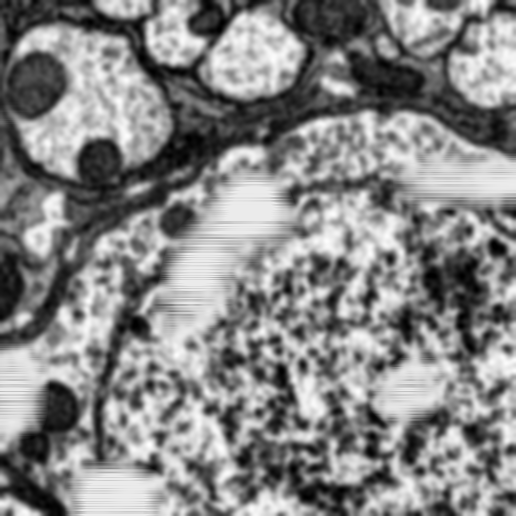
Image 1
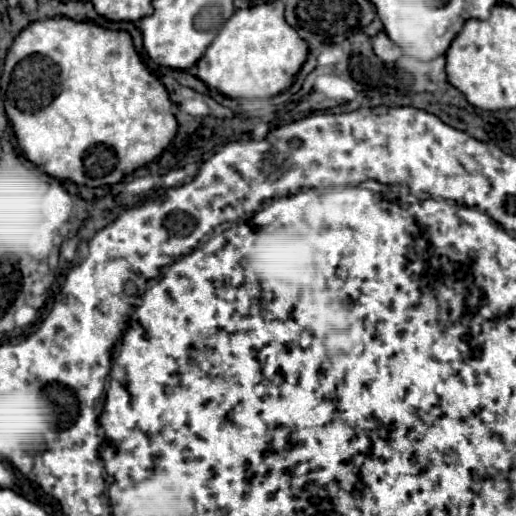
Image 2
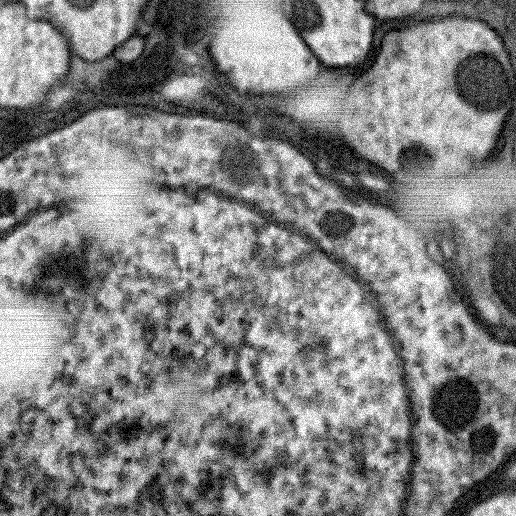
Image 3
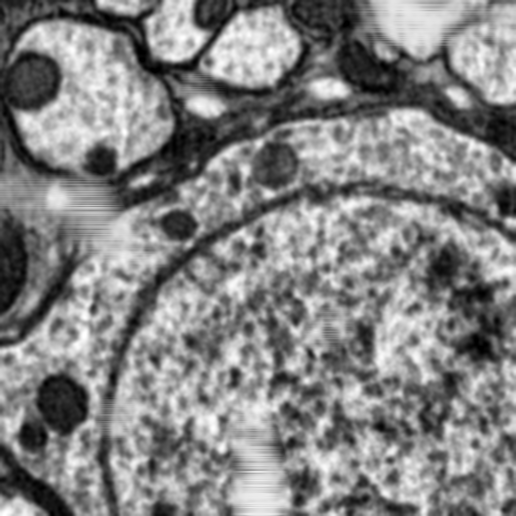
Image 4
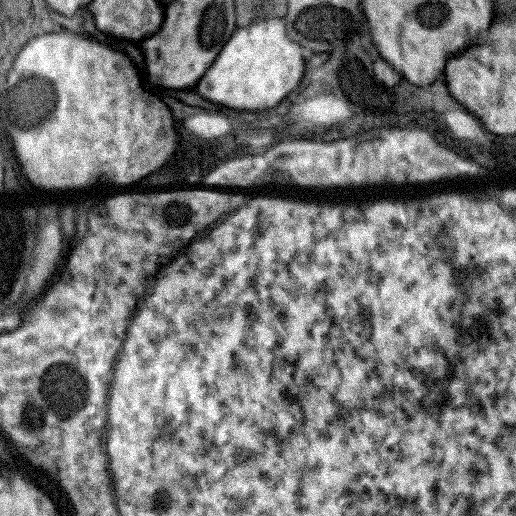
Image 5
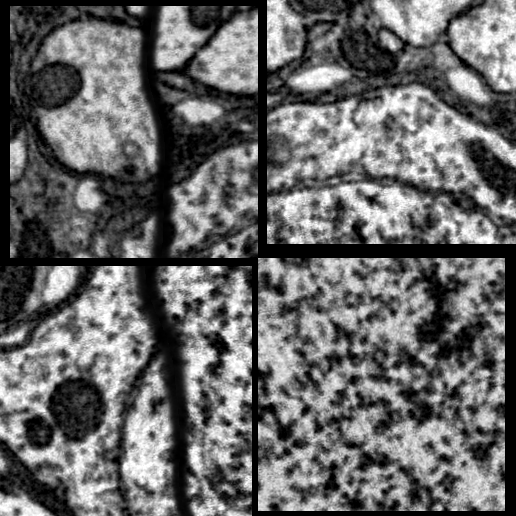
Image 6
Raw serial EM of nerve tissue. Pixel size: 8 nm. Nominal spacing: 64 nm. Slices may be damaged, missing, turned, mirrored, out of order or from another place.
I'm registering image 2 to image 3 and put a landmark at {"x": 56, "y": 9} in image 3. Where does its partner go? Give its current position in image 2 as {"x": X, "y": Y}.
{"x": 459, "y": 9}

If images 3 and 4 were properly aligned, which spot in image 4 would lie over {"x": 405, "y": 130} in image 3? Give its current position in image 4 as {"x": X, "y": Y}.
{"x": 110, "y": 130}

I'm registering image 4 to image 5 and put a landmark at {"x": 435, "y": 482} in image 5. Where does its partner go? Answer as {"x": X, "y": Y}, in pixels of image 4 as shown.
{"x": 435, "y": 492}

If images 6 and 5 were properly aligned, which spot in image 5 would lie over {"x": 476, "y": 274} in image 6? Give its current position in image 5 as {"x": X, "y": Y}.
{"x": 495, "y": 257}

